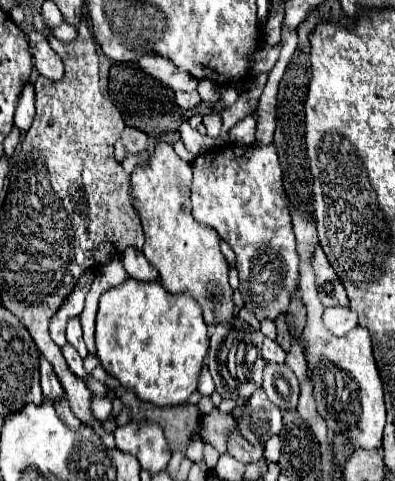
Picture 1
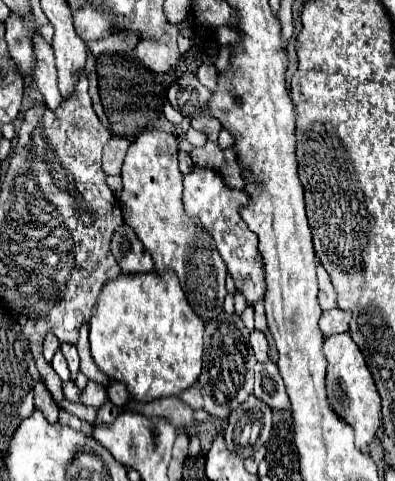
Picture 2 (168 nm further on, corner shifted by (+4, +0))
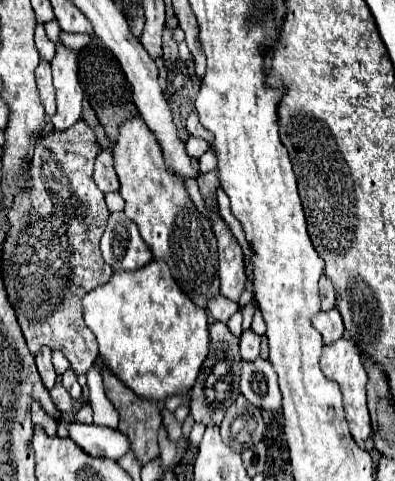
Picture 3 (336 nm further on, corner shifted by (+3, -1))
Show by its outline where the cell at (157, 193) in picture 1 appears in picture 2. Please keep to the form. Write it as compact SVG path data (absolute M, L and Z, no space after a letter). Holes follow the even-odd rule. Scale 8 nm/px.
M144 130L140 132L124 158L124 166L122 166L122 184L124 190L120 194L120 206L122 206L122 216L124 222L136 232L138 240L144 244L144 248L152 254L154 258L154 270L156 272L168 272L172 270L182 284L182 290L186 292L186 298L190 302L190 306L194 308L194 312L204 320L212 320L222 312L222 304L224 304L224 296L226 296L226 286L224 286L224 278L226 278L226 266L224 260L220 258L212 238L198 230L194 226L194 222L186 216L184 206L182 206L182 174L178 170L178 142L174 136L160 132L160 130Z

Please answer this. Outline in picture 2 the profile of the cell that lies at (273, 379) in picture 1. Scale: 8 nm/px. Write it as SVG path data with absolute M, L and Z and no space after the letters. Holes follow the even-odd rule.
M258 362L256 368L254 396L268 404L272 410L290 410L288 394L284 390L284 380L280 378L278 366L274 362Z

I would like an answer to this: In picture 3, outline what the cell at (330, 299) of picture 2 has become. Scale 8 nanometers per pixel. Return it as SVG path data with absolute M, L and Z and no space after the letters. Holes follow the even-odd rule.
M321 275L319 279L319 293L321 293L321 311L329 311L335 307L335 289L333 283Z

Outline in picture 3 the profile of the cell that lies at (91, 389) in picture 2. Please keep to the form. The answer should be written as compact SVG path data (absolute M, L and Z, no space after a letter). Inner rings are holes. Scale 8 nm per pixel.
M57 383L49 393L51 393L51 399L53 399L53 403L57 405L57 409L59 409L59 411L67 413L67 411L71 411L71 409L73 409L73 401L71 401L69 393L65 391L65 387L63 387L61 383Z

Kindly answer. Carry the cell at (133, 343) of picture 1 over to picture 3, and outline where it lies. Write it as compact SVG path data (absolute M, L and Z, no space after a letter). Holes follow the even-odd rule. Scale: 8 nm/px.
M151 261L137 271L115 273L107 283L89 291L83 297L83 321L97 337L99 359L145 399L187 395L209 353L205 309L187 299L161 261Z

